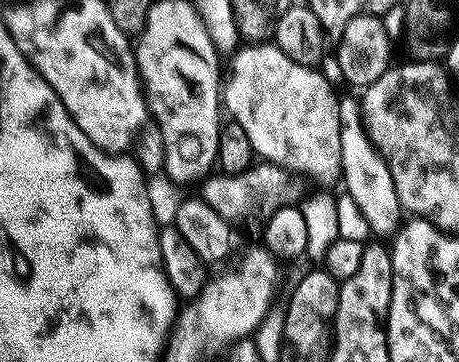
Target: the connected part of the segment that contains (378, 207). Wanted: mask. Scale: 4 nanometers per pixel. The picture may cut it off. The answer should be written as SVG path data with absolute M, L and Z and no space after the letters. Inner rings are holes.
M340 98L341 119L341 168L343 170L344 192L355 199L359 211L363 211L363 219L367 219L370 234L377 239L389 239L396 234L403 224L403 210L399 203L399 195L395 191L395 179L391 179L391 171L381 158L381 153L365 134L365 126L361 120L361 106L358 98Z

